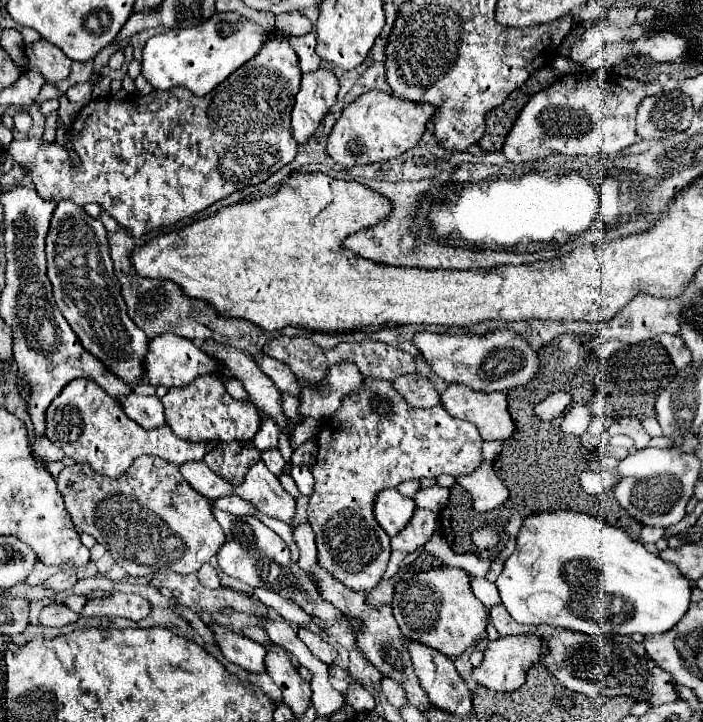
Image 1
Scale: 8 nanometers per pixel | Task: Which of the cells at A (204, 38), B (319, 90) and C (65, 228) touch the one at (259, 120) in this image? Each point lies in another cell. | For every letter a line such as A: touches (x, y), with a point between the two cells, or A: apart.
A: touches (215, 86)
B: touches (291, 112)
C: touches (72, 202)

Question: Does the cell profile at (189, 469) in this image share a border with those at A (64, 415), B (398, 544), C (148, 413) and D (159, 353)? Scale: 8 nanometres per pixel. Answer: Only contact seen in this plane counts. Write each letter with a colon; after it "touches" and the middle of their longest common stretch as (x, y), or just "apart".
A: touches (191, 461)
B: apart
C: apart
D: apart

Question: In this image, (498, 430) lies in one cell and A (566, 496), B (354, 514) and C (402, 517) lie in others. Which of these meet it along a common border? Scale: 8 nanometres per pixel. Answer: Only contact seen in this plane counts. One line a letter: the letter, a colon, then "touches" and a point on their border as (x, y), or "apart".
A: touches (512, 417)
B: touches (464, 420)
C: apart

